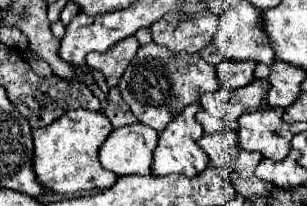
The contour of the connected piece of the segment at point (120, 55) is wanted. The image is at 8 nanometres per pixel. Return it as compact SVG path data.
M134 36L120 40L118 44L114 44L108 52L104 54L94 54L90 52L86 56L86 64L98 72L104 74L108 88L114 88L122 76L122 72L126 70L126 66L130 64L130 60L134 58L136 50L138 50L138 40Z

